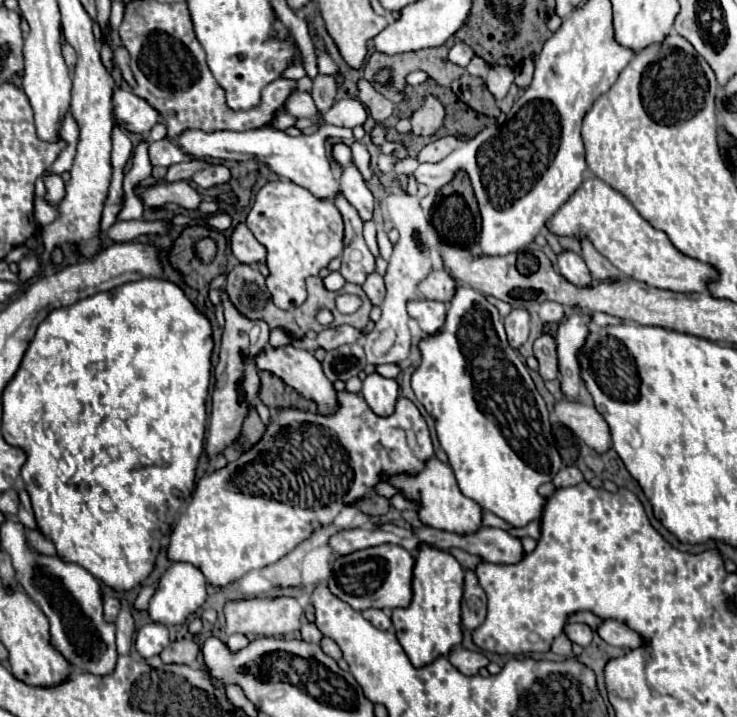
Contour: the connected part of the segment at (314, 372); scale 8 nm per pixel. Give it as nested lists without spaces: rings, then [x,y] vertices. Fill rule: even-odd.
[[[289,345],[279,347],[279,349],[265,347],[265,355],[261,355],[261,363],[257,363],[257,367],[277,375],[289,387],[293,387],[301,397],[313,401],[317,405],[319,415],[333,415],[339,409],[337,389],[333,387],[333,383],[329,383],[329,379],[325,379],[321,363],[313,355],[309,355],[309,351],[301,351],[301,349],[295,349],[295,347],[289,347]]]

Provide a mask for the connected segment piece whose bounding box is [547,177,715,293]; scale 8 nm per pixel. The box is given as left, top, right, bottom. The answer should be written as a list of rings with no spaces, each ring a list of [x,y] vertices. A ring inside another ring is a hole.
[[[597,177],[583,181],[569,201],[547,221],[547,229],[557,237],[573,237],[579,241],[587,239],[625,277],[643,281],[649,287],[677,293],[695,293],[705,291],[707,281],[715,277],[713,267],[681,255],[663,231],[651,227],[621,193]]]

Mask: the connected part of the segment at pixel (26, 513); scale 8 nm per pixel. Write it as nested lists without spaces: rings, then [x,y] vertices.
[[[19,491],[19,499],[21,499],[21,505],[19,505],[19,523],[27,529],[35,529],[39,531],[39,525],[35,521],[35,515],[33,515],[33,509],[31,509],[31,501],[29,501],[29,495],[25,491]]]

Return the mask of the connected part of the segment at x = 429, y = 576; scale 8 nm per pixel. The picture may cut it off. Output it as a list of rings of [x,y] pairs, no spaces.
[[[421,547],[413,569],[413,601],[405,609],[393,609],[391,621],[397,639],[415,667],[427,667],[439,657],[447,657],[451,649],[463,641],[461,631],[461,597],[463,567],[447,551]]]

